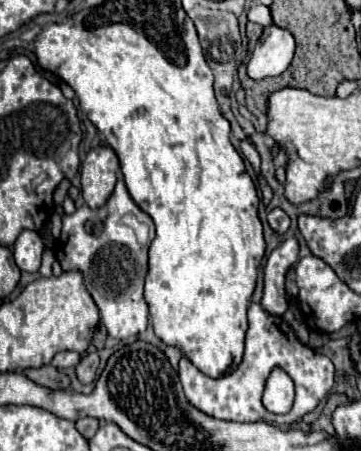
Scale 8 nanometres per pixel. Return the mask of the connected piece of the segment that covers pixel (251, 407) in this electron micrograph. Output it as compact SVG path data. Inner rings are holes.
M259 304L249 306L249 330L247 330L247 338L245 338L245 356L243 362L239 364L237 370L233 370L227 376L221 376L217 380L201 374L187 358L181 358L179 362L179 378L183 384L183 392L187 396L187 400L199 408L201 412L213 416L213 418L221 418L221 420L233 420L233 422L257 422L257 420L265 420L265 422L273 422L277 426L285 426L295 422L297 418L305 416L307 412L313 412L317 408L317 404L327 396L327 392L333 386L333 364L327 356L313 352L311 348L307 348L305 344L301 344L297 340L297 336L291 330L291 338L289 338L289 328L285 328L285 320L267 314ZM281 366L295 382L295 404L291 408L289 414L277 416L271 414L269 410L265 410L265 406L261 404L261 394L263 394L263 386L265 386L265 378L269 376L271 368Z

